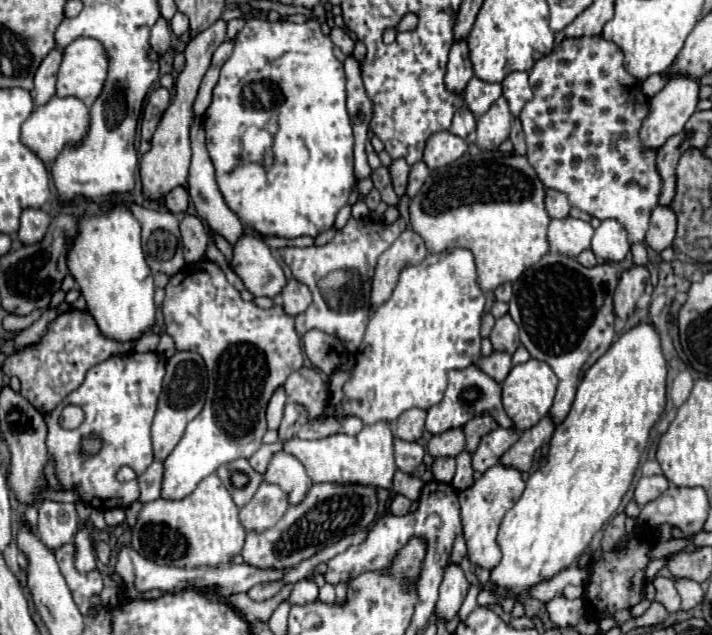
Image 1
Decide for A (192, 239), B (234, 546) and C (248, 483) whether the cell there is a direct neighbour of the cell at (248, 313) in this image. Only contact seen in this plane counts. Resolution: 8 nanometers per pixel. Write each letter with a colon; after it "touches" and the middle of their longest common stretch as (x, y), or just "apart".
A: touches (195, 262)
B: touches (190, 492)
C: touches (231, 462)

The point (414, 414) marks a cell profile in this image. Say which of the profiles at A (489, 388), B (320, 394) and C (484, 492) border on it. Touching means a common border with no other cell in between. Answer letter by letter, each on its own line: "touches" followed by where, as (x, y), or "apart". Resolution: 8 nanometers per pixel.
A: touches (424, 420)
B: apart
C: apart

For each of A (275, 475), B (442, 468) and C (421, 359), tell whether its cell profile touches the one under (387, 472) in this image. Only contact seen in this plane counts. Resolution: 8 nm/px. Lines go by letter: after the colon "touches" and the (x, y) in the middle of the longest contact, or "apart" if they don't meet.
A: touches (301, 465)
B: apart
C: touches (376, 422)

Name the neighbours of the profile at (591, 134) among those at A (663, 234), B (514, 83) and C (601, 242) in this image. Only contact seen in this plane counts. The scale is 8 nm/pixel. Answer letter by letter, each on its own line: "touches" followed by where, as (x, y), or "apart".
A: touches (648, 223)
B: touches (532, 93)
C: touches (622, 225)

